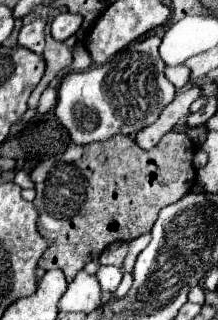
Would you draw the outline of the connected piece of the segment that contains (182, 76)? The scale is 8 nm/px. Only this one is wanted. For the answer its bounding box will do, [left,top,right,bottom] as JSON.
[166,66,190,88]

